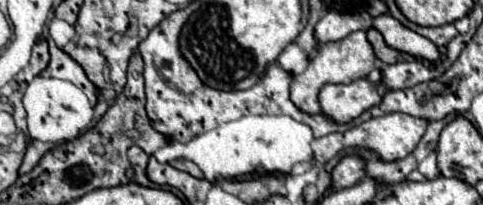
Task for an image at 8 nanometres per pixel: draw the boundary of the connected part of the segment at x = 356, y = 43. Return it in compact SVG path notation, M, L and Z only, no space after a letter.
M363 30L351 32L347 38L339 42L329 42L321 46L317 56L309 62L307 70L293 78L295 84L291 82L291 102L305 114L319 114L321 110L319 110L317 94L323 88L323 84L349 84L353 80L365 78L373 70L373 62L375 62L375 54Z

